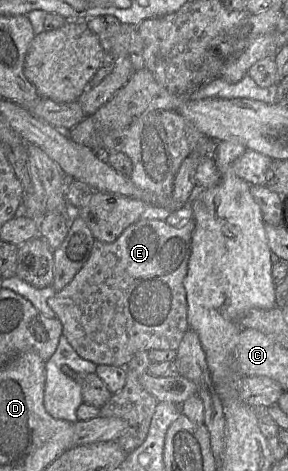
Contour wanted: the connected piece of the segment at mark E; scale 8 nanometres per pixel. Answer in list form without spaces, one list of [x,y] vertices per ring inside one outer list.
[[[140,218],[112,243],[95,240],[88,260],[72,281],[48,299],[49,307],[62,324],[62,335],[81,358],[96,365],[126,367],[138,351],[178,349],[190,329],[183,281],[188,271],[193,231],[192,219],[184,219],[174,227],[166,221]]]

